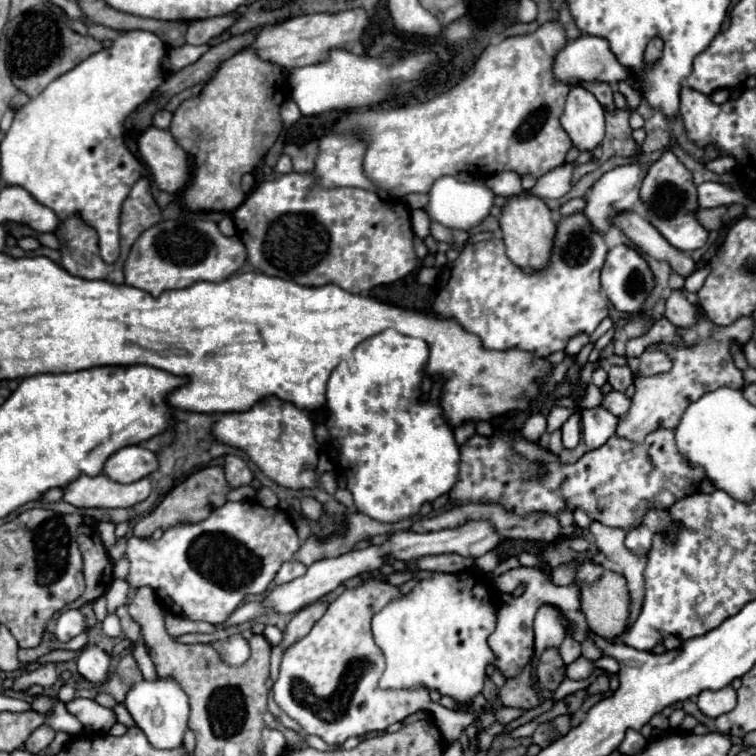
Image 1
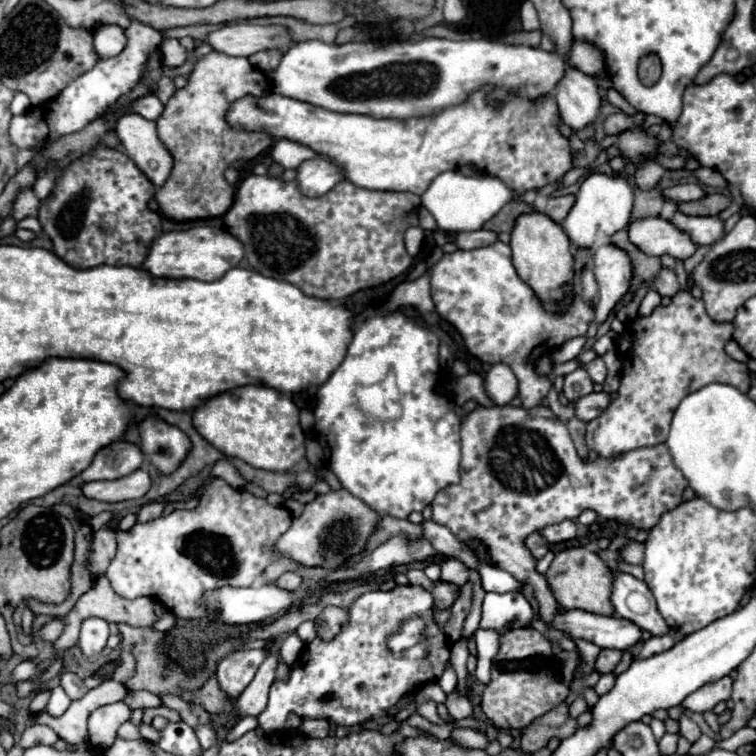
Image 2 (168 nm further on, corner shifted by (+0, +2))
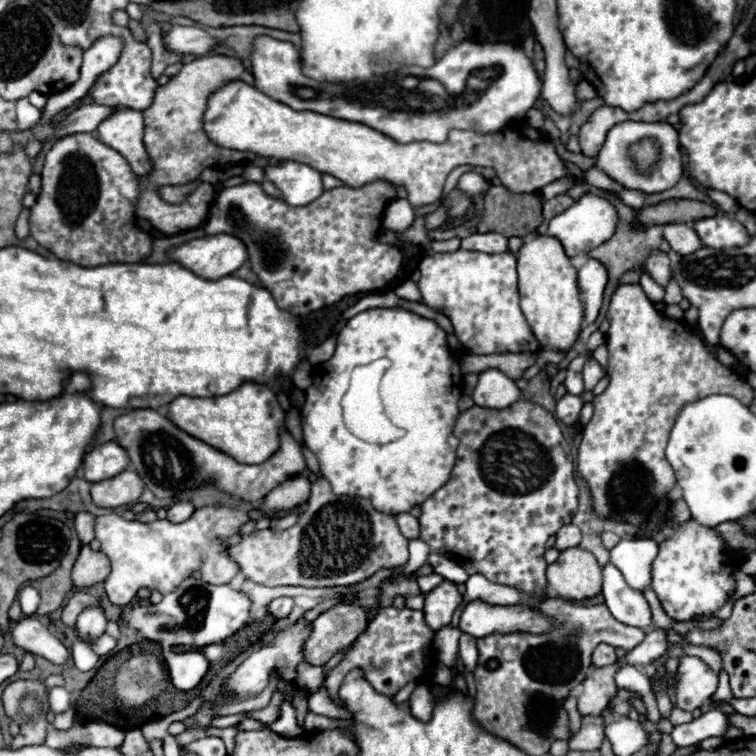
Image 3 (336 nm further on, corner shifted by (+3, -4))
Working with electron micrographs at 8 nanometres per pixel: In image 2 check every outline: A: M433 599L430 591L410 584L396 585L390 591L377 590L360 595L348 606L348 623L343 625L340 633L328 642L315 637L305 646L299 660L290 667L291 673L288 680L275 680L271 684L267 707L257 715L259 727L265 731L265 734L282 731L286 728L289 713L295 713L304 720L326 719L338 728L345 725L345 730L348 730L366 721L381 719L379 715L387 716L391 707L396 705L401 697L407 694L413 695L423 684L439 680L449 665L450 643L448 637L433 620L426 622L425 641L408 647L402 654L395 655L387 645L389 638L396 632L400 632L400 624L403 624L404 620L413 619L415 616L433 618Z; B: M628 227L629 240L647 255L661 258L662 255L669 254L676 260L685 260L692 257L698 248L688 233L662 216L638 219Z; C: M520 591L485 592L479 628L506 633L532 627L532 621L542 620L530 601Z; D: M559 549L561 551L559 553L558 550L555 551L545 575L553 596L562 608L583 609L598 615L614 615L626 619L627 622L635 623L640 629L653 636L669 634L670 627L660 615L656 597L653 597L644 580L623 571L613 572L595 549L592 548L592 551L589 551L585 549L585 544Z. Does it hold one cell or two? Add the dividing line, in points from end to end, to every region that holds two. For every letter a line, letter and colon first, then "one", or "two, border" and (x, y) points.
A: one
B: one
C: one
D: two, border (614, 572), (610, 593), (613, 614)

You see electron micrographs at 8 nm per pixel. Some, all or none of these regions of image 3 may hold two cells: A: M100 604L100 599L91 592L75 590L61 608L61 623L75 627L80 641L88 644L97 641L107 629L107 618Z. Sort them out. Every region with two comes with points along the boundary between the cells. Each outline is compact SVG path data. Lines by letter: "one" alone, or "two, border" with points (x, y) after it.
A: two, border (100, 607), (86, 608), (77, 617), (75, 626)

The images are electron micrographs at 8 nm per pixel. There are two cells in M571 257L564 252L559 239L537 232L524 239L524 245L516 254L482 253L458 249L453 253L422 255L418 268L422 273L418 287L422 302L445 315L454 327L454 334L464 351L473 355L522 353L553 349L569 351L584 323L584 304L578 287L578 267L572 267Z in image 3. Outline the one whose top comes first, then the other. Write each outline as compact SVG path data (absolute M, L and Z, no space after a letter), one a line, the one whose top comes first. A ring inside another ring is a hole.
M537 232L529 234L524 239L524 245L514 254L514 259L521 311L541 348L569 351L574 347L581 328L585 325L584 304L578 287L578 267L572 267L574 261L566 255L559 239L548 234L540 235Z
M458 249L453 253L422 255L418 287L422 302L445 315L464 351L473 355L494 355L541 349L520 307L514 254L482 253Z

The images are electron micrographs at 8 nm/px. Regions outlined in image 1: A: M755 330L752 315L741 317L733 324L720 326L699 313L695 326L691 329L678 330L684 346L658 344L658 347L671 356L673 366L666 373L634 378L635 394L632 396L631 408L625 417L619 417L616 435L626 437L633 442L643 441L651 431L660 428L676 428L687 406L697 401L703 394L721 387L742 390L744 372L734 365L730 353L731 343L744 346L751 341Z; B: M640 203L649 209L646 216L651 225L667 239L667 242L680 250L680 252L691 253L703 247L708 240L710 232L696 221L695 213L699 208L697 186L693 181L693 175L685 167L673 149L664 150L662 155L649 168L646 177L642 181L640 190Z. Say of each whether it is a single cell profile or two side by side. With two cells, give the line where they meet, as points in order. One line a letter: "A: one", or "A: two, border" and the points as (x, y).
A: one
B: one

